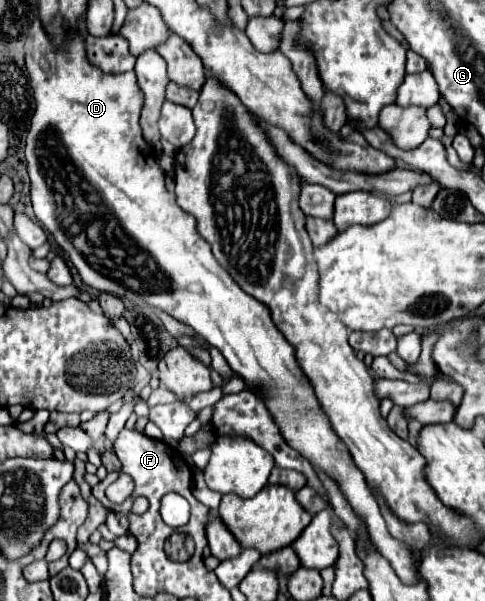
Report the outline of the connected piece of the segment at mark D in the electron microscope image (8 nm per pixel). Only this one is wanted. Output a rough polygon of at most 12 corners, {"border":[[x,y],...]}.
{"border":[[84,40],[24,50],[36,218],[82,282],[160,308],[260,386],[400,580],[364,474]]}

